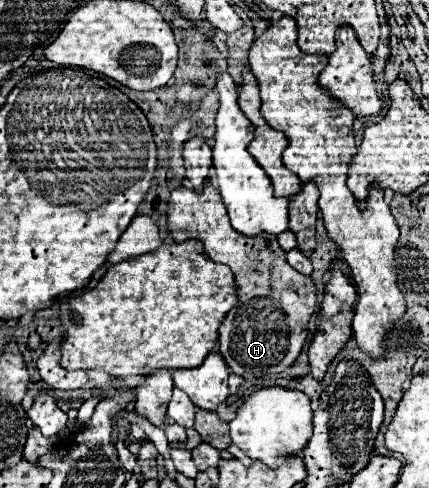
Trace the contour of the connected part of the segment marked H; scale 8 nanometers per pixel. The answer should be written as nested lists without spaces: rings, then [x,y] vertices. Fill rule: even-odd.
[[[211,182],[205,184],[203,194],[187,186],[173,190],[167,214],[175,242],[191,238],[203,242],[207,256],[213,262],[227,264],[239,284],[239,302],[231,308],[219,332],[219,354],[229,370],[247,380],[249,376],[263,378],[293,366],[307,340],[307,324],[317,304],[317,288],[311,276],[303,276],[289,266],[275,236],[249,238],[233,232],[225,204]],[[267,298],[279,304],[267,304]]]

